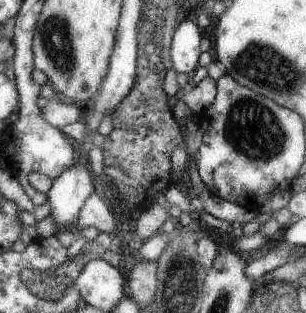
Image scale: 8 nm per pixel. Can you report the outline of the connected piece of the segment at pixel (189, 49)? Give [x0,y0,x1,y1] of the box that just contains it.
[169,20,201,75]

